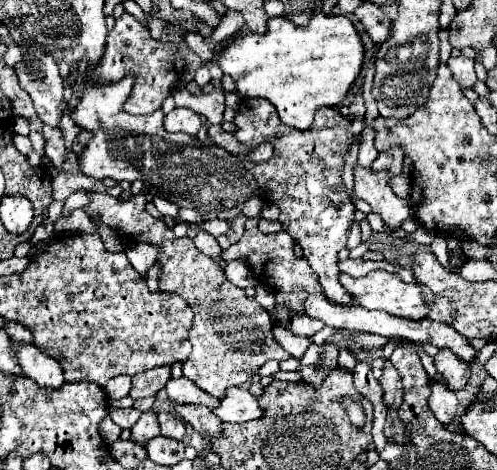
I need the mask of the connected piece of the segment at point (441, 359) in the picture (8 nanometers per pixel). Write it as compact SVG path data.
M441 348L435 356L435 366L443 374L443 378L449 382L449 390L461 390L469 380L469 364L463 360L457 360L449 348Z

